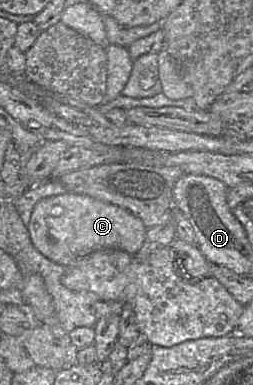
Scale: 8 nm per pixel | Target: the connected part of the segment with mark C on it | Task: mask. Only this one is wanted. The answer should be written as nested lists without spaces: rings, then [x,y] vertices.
[[[65,192],[41,199],[34,207],[27,230],[34,247],[51,261],[70,267],[80,259],[102,248],[118,248],[135,255],[145,241],[147,228],[130,211],[117,205],[97,200],[85,194]]]

